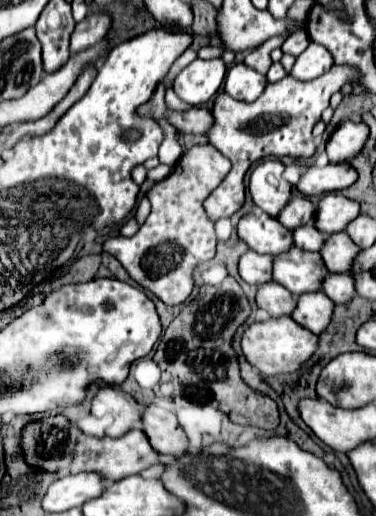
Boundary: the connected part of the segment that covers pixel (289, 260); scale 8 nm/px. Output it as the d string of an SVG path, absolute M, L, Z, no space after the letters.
M291 248L287 254L279 254L273 260L273 280L285 286L293 296L321 290L329 270L321 254Z

